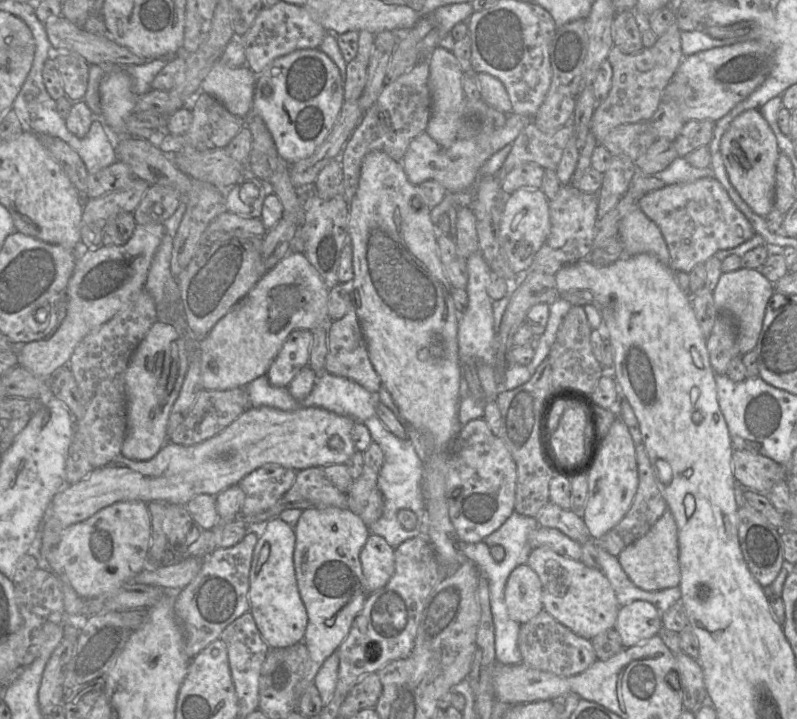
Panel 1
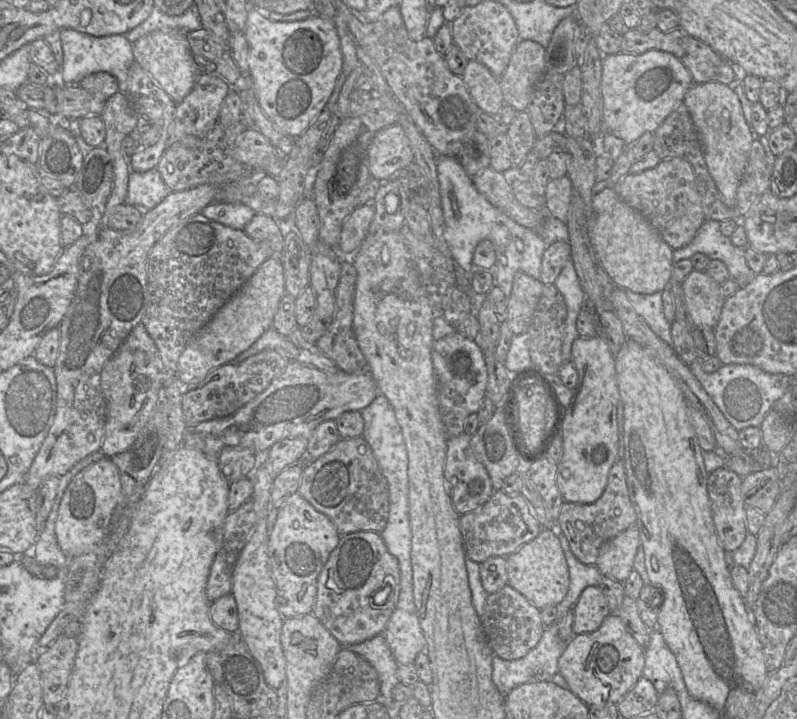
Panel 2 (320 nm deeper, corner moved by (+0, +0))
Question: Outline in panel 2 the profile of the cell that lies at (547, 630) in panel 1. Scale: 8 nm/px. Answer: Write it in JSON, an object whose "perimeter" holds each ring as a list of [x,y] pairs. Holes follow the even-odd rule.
{"perimeter":[[[509,585],[487,595],[480,621],[492,652],[504,660],[524,657],[538,644],[544,631],[540,610]]]}

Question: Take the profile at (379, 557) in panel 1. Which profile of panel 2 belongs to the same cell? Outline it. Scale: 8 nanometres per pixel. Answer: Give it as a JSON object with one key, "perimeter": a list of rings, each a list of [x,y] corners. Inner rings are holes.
{"perimeter":[[[373,531],[354,532],[340,536],[338,545],[331,552],[321,570],[317,579],[317,594],[312,614],[322,622],[342,646],[359,644],[383,632],[395,609],[395,603],[397,606],[399,596],[398,560],[390,554],[381,535]]]}

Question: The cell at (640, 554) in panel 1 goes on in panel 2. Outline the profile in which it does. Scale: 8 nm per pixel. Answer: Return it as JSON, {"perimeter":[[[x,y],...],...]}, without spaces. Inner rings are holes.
{"perimeter":[[[638,524],[604,543],[599,551],[596,568],[610,580],[624,583],[634,570],[633,563],[641,546]]]}

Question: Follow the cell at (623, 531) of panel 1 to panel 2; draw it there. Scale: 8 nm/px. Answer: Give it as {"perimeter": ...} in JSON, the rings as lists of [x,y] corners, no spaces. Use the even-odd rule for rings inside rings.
{"perimeter":[[[624,459],[617,460],[609,470],[607,484],[601,497],[592,504],[564,502],[556,521],[558,530],[566,537],[570,550],[584,565],[595,566],[602,545],[627,530],[637,521],[626,483]]]}

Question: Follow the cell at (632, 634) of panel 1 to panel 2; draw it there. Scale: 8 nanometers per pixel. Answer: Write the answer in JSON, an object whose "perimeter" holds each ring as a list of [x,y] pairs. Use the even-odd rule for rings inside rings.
{"perimeter":[[[596,586],[585,588],[574,606],[574,636],[596,631],[609,615],[602,591]]]}

